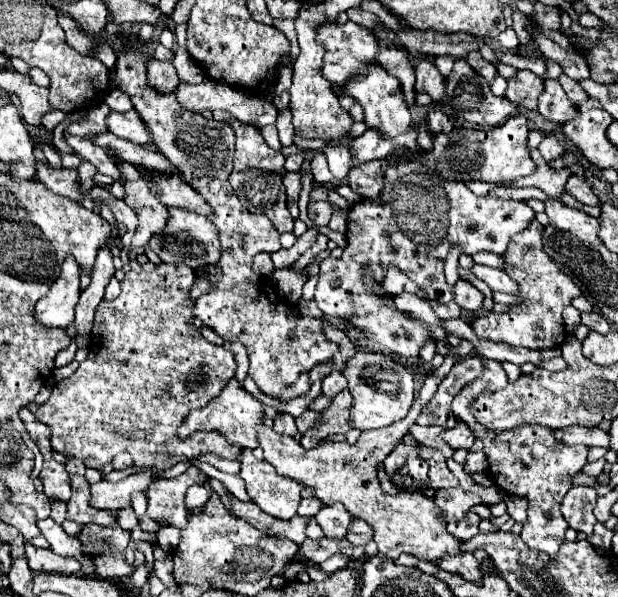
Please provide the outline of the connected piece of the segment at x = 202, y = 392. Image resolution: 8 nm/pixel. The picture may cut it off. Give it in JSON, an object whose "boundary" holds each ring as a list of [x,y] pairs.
{"boundary":[[[159,264],[153,272],[127,272],[121,280],[121,294],[111,302],[101,302],[95,312],[95,326],[91,332],[91,348],[87,360],[79,364],[73,376],[55,384],[51,398],[37,406],[29,404],[37,420],[49,426],[51,446],[57,452],[71,454],[85,462],[87,468],[103,470],[105,464],[113,462],[119,452],[129,452],[133,456],[135,468],[155,468],[167,470],[177,462],[199,458],[201,454],[217,454],[221,458],[237,460],[241,448],[223,440],[219,432],[193,432],[191,438],[179,440],[175,436],[179,424],[187,418],[191,408],[201,408],[209,404],[225,384],[235,376],[235,354],[223,346],[207,342],[201,332],[191,324],[195,318],[195,300],[189,296],[195,284],[195,270],[185,264]]]}

